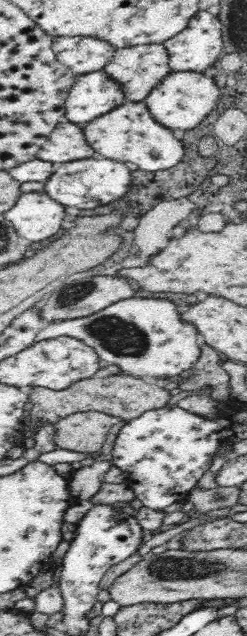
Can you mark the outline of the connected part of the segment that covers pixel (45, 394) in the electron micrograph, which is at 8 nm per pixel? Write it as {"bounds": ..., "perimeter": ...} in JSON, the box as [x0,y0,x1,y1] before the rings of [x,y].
{"bounds":[23,374,171,436],"perimeter":[[[131,374],[103,378],[89,377],[75,382],[74,385],[65,390],[33,388],[28,398],[33,402],[33,407],[30,410],[32,421],[23,426],[23,436],[33,436],[29,430],[33,422],[37,422],[39,418],[48,420],[49,424],[53,424],[76,412],[95,411],[111,415],[116,421],[130,421],[131,419],[139,418],[139,415],[148,410],[157,410],[169,406],[171,396],[171,391],[164,389],[163,384],[135,377]]]}

